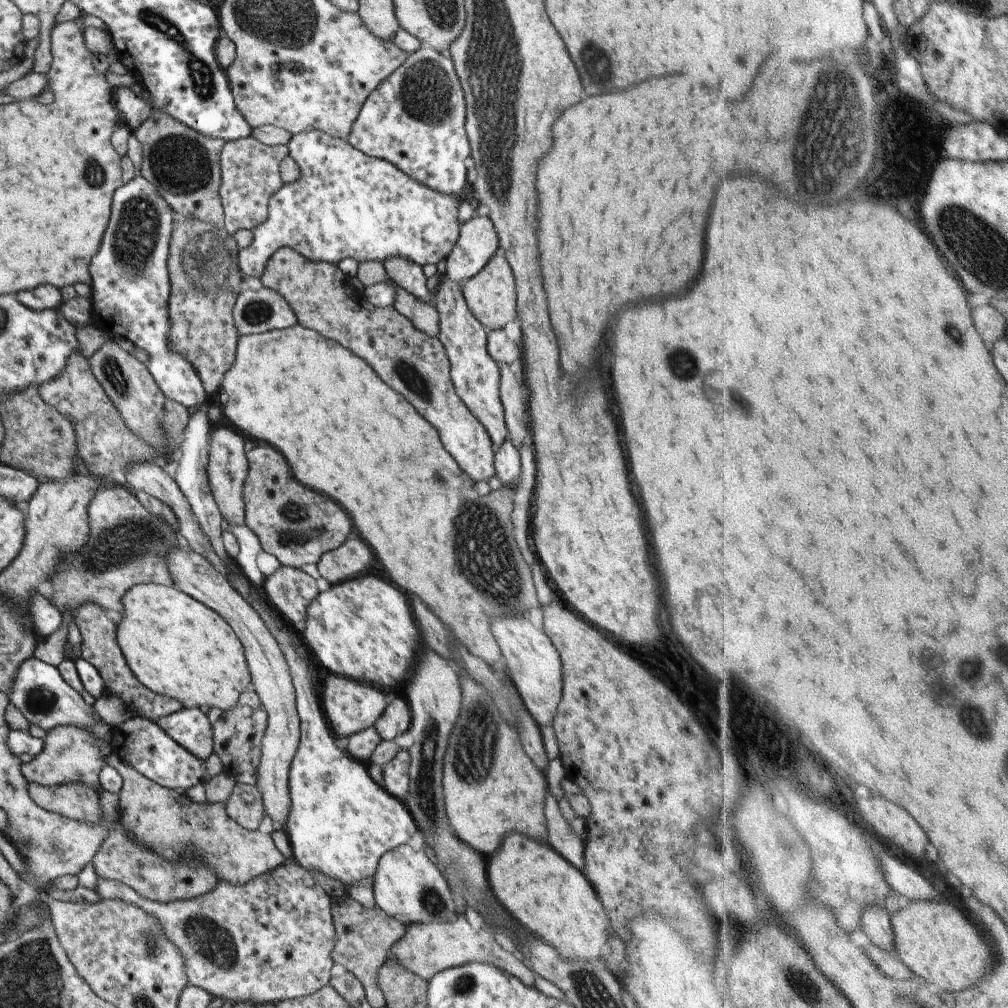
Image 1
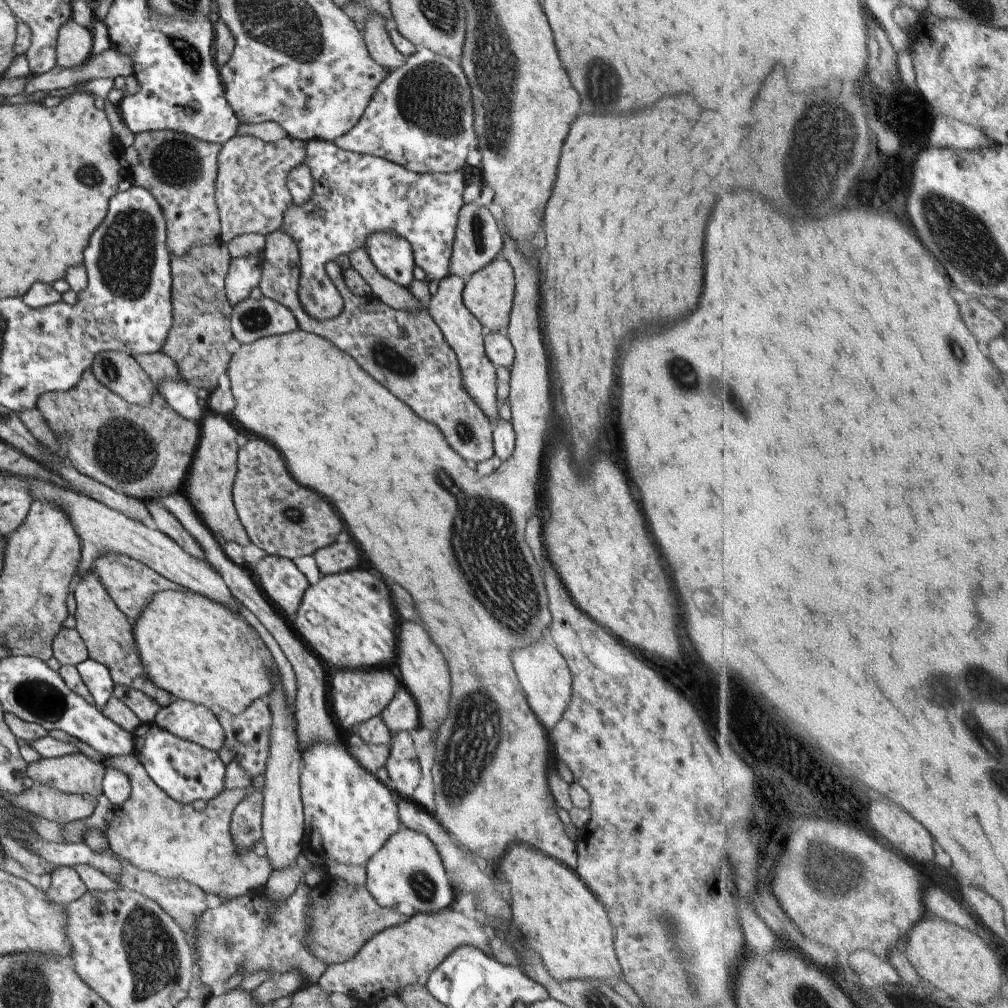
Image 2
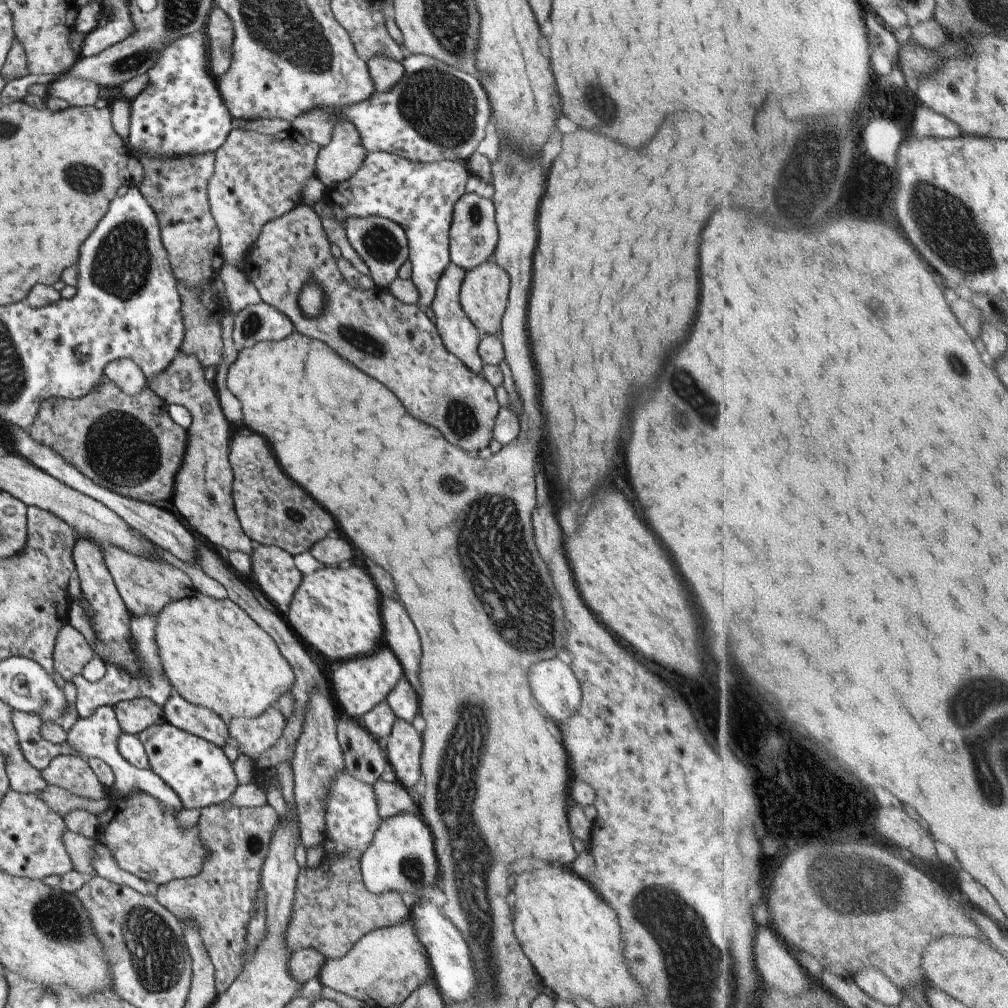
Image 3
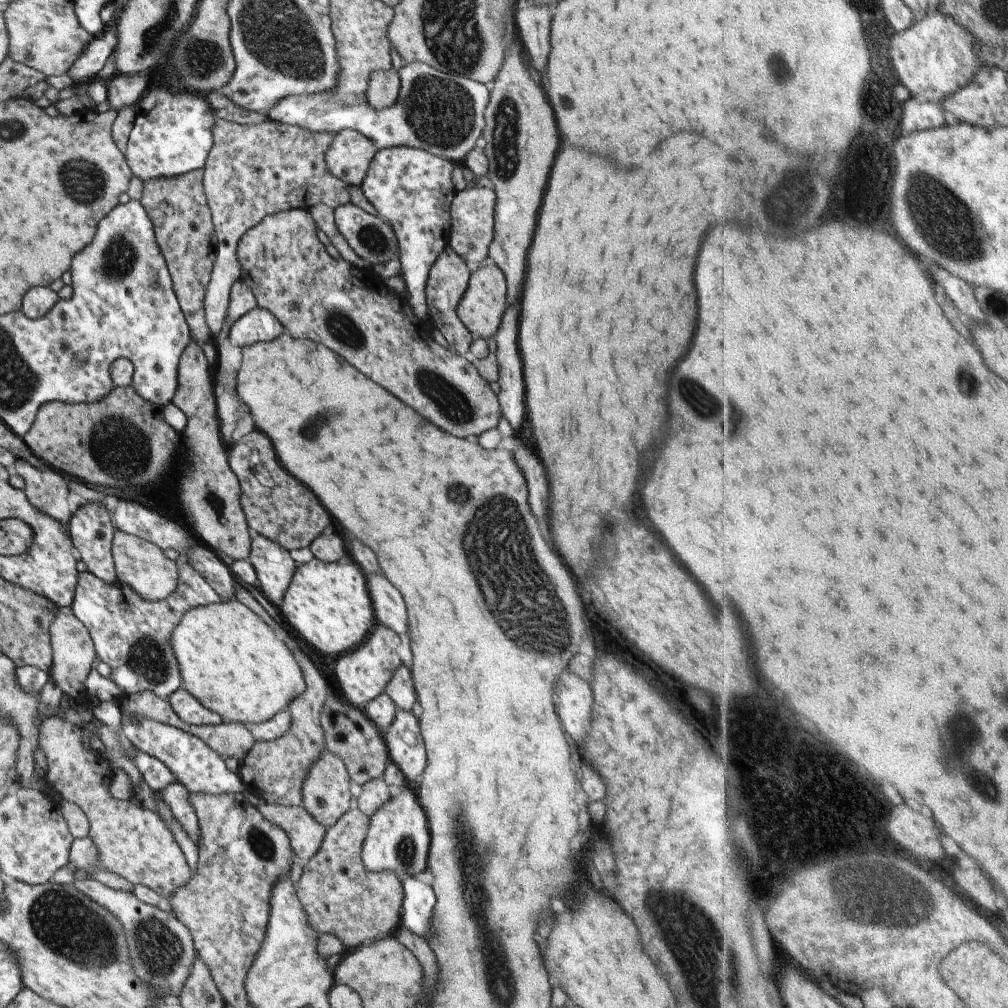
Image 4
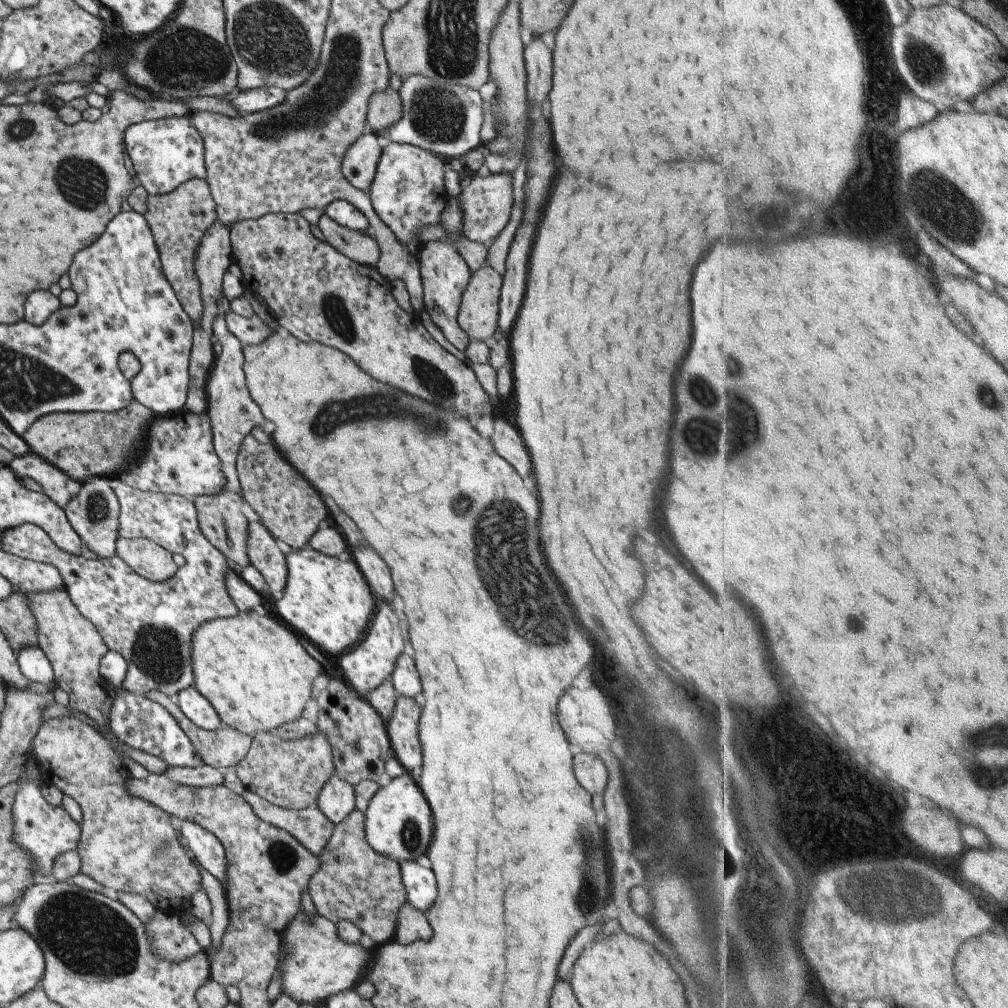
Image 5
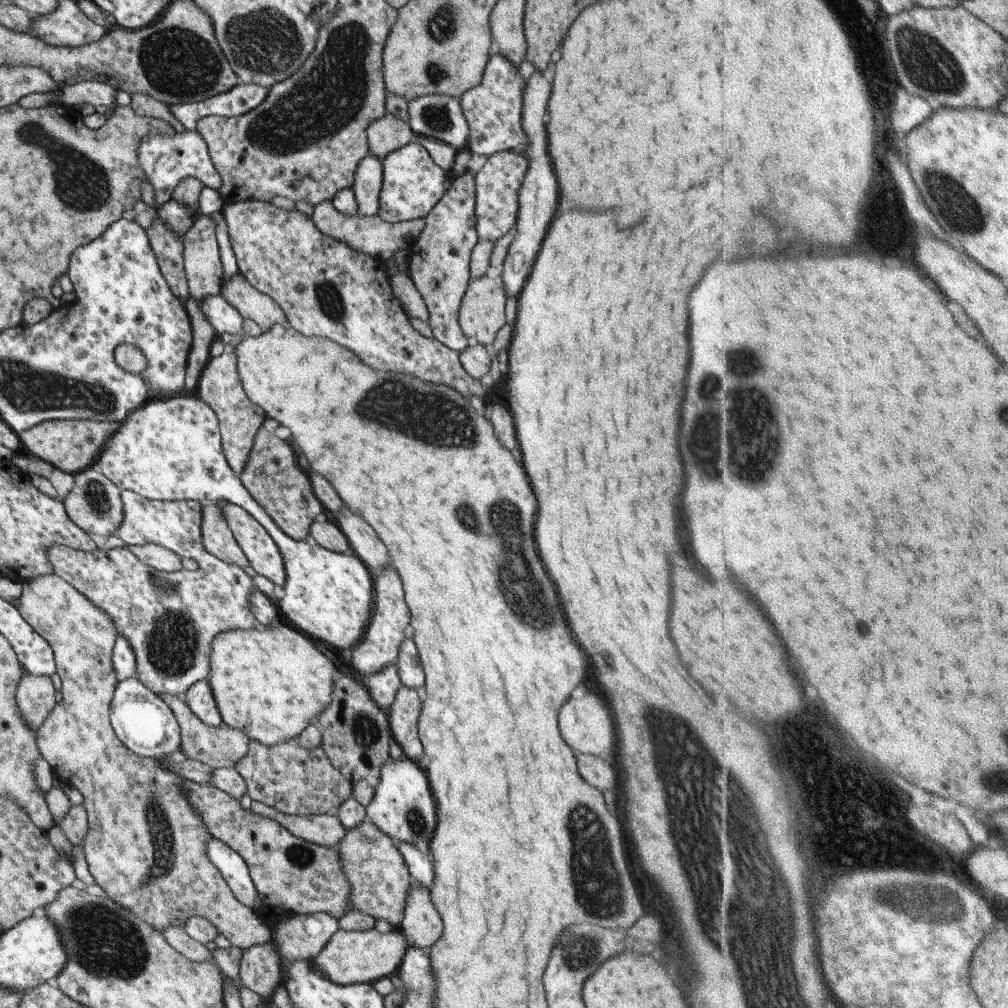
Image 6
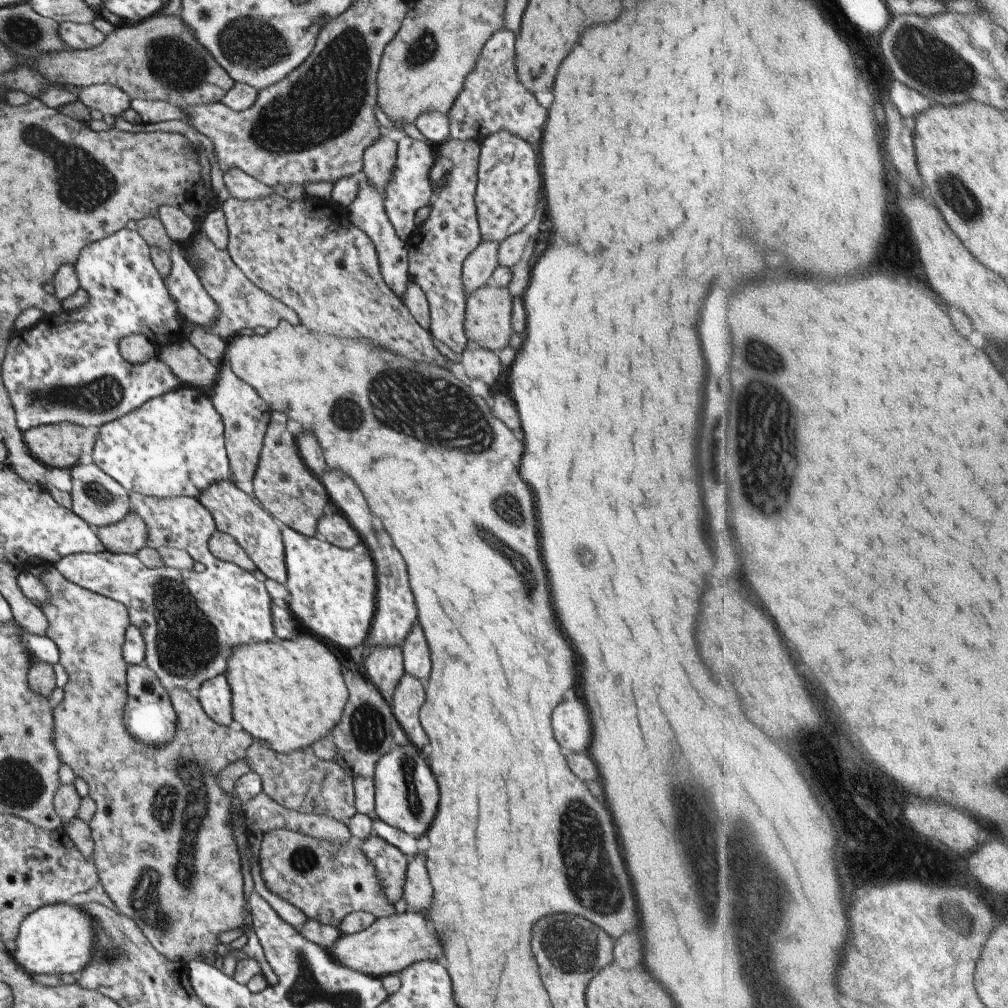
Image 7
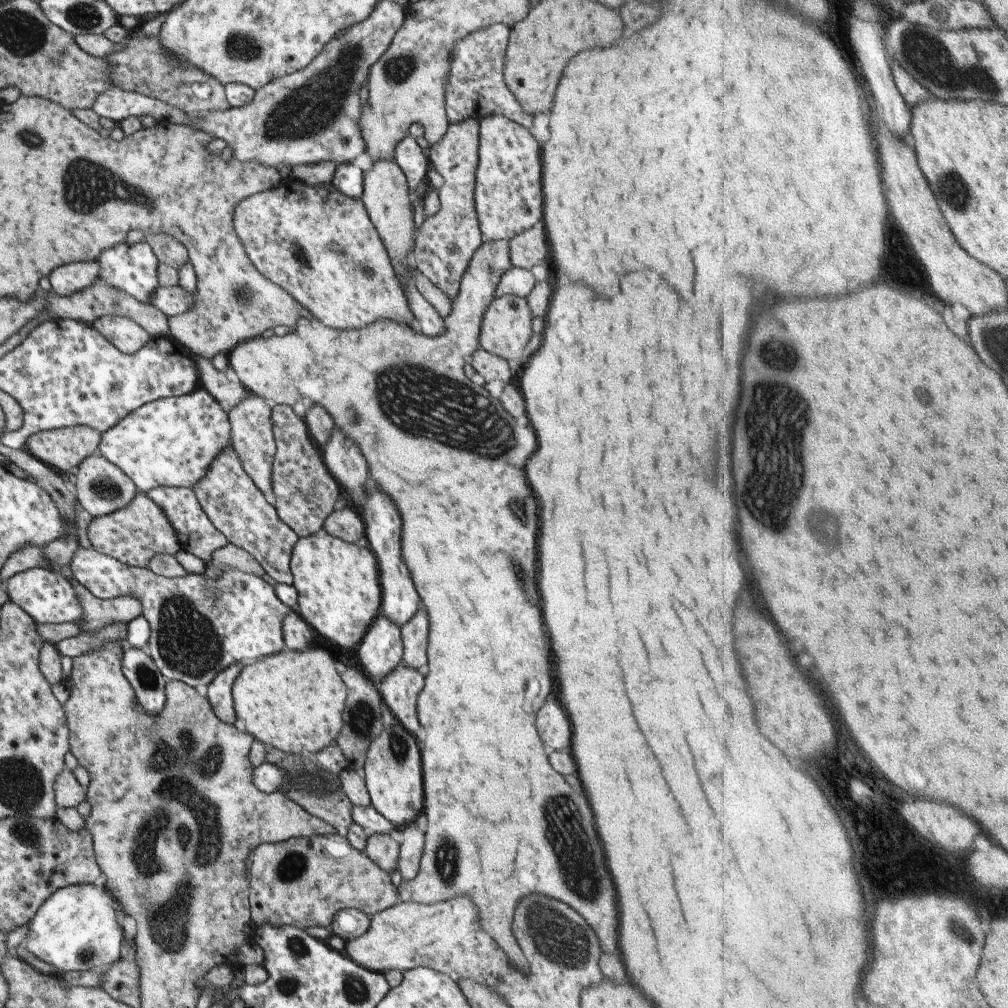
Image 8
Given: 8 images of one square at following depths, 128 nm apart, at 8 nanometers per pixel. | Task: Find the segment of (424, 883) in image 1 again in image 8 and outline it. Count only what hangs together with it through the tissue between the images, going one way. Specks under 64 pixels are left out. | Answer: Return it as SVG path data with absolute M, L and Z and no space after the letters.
M395 718L391 725L384 724L381 734L371 740L365 752L361 777L370 805L394 827L413 822L423 810L423 778L418 744Z

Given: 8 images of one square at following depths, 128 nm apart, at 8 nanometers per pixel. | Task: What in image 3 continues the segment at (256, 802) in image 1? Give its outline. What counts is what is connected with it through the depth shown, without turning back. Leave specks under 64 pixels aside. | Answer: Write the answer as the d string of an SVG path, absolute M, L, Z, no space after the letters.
M223 802L202 808L198 823L199 832L207 844L207 856L203 858L201 870L195 876L158 886L154 897L155 902L169 910L181 926L191 920L197 928L214 966L214 987L217 993L223 994L244 964L247 925L255 910L260 870L279 820L267 803L259 807L236 807Z

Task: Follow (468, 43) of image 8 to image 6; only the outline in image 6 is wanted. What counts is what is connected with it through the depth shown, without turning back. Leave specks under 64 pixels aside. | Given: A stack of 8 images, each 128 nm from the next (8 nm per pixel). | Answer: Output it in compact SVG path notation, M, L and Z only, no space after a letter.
M493 48L491 50L493 52L490 51L487 56L481 82L458 98L461 112L469 128L465 148L471 151L471 154L483 154L483 156L501 150L520 151L527 146L527 138L521 128L521 95L526 82L523 82L519 70L513 68L507 58L503 58Z

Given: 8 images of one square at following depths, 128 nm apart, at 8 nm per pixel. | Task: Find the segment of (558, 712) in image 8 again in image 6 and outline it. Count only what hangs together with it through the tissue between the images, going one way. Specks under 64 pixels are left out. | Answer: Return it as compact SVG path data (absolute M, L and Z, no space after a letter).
M579 684L571 692L569 700L559 708L557 722L559 722L561 738L571 750L577 750L577 752L583 752L583 754L593 754L593 756L599 756L603 760L613 762L613 756L615 756L615 730L613 730L611 716L607 712L605 702L597 694L589 692L583 684Z

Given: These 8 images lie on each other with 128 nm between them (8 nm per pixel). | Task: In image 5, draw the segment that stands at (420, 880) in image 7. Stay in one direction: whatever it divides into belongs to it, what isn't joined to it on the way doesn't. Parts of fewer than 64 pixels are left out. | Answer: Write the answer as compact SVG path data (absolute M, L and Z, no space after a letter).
M409 902L401 905L397 911L396 929L393 939L407 946L414 941L426 941L433 934L429 922L425 920L425 912L415 910Z

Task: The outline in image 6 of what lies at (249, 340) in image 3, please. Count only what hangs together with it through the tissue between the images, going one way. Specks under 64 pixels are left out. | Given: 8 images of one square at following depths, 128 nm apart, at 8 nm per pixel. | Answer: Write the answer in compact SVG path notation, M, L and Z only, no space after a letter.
M205 296L203 302L199 304L203 316L207 318L209 326L213 328L215 336L220 336L223 332L231 334L236 339L242 338L243 320L241 316L237 316L237 310L231 308L229 302L225 302L221 296Z

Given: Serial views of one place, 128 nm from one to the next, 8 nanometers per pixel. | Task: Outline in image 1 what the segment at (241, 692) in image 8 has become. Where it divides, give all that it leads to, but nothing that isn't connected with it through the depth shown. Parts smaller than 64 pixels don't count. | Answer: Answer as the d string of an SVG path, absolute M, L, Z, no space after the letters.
M153 583L131 586L123 598L123 614L115 625L117 646L129 670L147 690L177 702L193 702L194 706L211 706L229 710L245 690L253 691L244 652L232 628L210 608L172 586Z

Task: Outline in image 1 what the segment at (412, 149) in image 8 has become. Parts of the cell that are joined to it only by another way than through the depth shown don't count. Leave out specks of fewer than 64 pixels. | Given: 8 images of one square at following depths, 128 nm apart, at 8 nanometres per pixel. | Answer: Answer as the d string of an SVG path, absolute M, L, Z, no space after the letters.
M309 130L309 132L299 132L299 134L291 135L291 140L286 144L288 148L288 155L297 163L299 168L299 180L291 182L291 184L281 184L279 190L269 198L267 203L267 218L255 226L251 231L253 234L253 240L247 248L242 248L237 254L237 268L241 272L241 278L259 278L263 272L265 263L269 260L269 257L277 248L289 247L291 250L297 252L311 262L318 263L331 263L336 265L339 260L343 258L353 258L355 262L383 262L387 258L407 258L409 262L415 262L415 264L422 267L423 265L435 265L439 260L445 258L458 237L458 221L457 221L457 206L462 202L459 196L443 196L431 188L427 188L425 184L419 184L417 180L413 180L403 174L394 164L387 162L383 159L378 159L372 156L367 156L359 150L355 150L352 146L349 146L349 142L346 139L333 138L324 132L318 130Z

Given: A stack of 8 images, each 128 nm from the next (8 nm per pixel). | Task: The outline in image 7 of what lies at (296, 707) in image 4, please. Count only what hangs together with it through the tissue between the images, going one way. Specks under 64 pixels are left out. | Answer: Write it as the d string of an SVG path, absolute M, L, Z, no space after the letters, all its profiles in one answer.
M252 738L243 758L249 770L255 772L261 780L261 791L283 808L300 814L330 816L339 822L345 822L356 813L352 777L335 761L319 760L310 747L279 754Z

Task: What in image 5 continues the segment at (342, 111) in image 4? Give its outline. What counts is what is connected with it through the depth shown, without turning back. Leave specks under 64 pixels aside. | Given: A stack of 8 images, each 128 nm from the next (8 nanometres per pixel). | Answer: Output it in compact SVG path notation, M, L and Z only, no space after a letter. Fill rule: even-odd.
M417 74L402 80L398 93L402 106L401 118L389 128L377 132L383 143L413 144L441 159L457 158L460 163L463 163L468 150L481 145L479 130L485 120L485 102L481 100L478 90ZM263 86L249 88L249 90L236 89L224 99L235 108L238 115L269 110L285 100L285 91L279 87Z

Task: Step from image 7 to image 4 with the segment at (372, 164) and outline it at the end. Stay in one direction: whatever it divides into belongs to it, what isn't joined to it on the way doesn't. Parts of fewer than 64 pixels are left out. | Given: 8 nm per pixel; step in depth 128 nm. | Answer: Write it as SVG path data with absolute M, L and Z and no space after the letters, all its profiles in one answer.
M375 70L369 75L366 88L366 101L373 110L383 110L395 104L399 88L398 72Z

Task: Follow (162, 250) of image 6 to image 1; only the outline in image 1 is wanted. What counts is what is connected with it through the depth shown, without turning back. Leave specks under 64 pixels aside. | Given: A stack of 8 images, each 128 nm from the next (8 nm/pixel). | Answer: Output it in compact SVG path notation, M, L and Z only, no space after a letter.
M151 108L149 118L137 126L133 136L139 142L142 152L137 174L153 184L153 188L171 208L171 214L187 220L199 220L212 228L222 228L224 216L218 190L220 152L224 140L207 138L189 126L179 124L159 108Z

